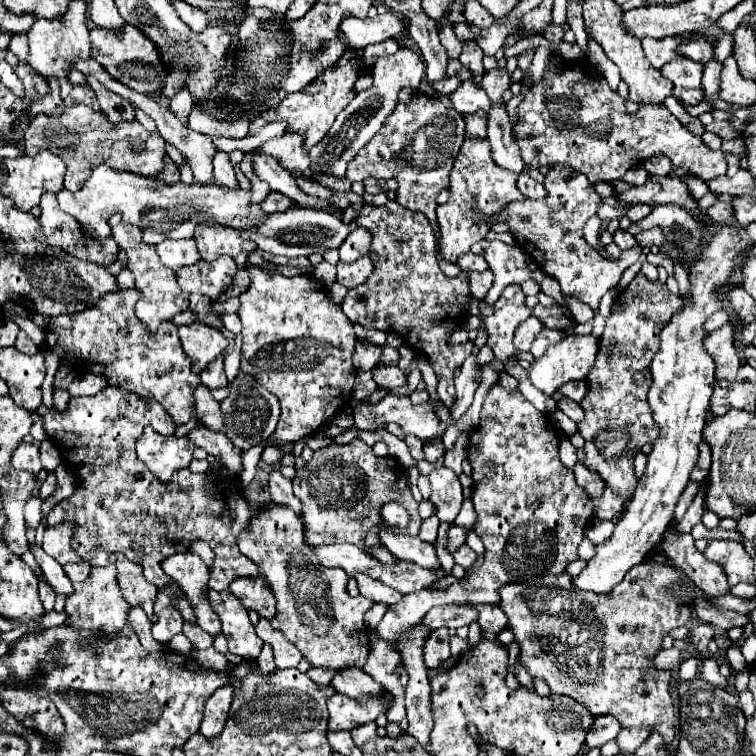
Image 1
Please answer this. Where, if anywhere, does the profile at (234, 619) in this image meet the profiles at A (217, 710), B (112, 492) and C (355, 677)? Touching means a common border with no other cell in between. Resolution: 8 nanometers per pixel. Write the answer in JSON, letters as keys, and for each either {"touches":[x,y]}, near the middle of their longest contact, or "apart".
{"A":"apart","B":{"touches":[218,590]},"C":"apart"}

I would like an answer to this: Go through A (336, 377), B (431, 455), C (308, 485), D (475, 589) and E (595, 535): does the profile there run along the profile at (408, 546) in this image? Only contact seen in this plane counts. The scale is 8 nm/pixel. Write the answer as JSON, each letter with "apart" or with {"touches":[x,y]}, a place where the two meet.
{"A":"apart","B":"apart","C":{"touches":[379,537]},"D":"apart","E":"apart"}

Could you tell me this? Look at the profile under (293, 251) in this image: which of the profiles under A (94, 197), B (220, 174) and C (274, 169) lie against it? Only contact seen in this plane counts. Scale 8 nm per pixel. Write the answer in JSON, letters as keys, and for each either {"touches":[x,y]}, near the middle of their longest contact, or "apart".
{"A":{"touches":[256,224]},"B":"apart","C":{"touches":[312,206]}}

